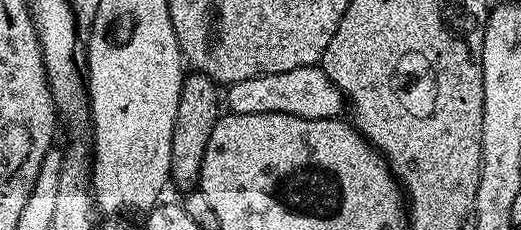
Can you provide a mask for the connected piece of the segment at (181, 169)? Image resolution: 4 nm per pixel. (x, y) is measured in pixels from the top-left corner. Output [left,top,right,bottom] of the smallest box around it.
[170,72,222,192]

